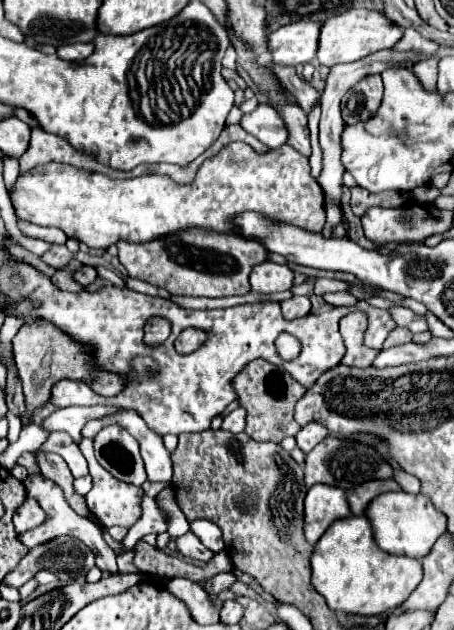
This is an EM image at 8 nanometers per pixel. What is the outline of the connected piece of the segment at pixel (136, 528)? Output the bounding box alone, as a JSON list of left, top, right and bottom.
[123,496,167,550]

